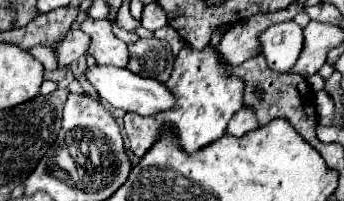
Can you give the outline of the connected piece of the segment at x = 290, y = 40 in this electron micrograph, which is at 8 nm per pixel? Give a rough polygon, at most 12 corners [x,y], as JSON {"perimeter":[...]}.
{"perimeter":[[295,22],[261,32],[271,70],[289,72],[303,48]]}

